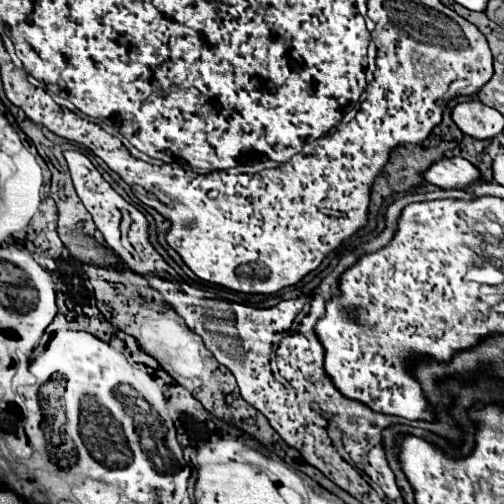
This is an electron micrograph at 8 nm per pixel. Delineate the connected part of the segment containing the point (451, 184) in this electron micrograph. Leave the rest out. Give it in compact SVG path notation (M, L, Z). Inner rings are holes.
M462 157L442 159L434 163L426 173L424 179L440 189L464 189L472 183L484 183L484 177L478 167Z

